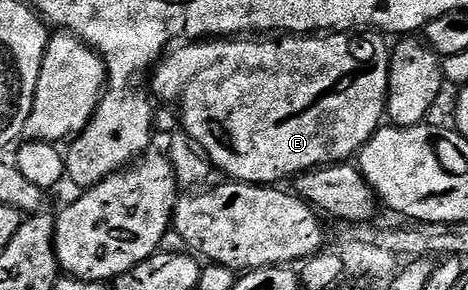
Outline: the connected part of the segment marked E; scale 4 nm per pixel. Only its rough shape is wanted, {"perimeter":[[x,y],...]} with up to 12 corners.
{"perimeter":[[383,33],[192,40],[172,104],[229,179],[347,163],[385,121]]}

